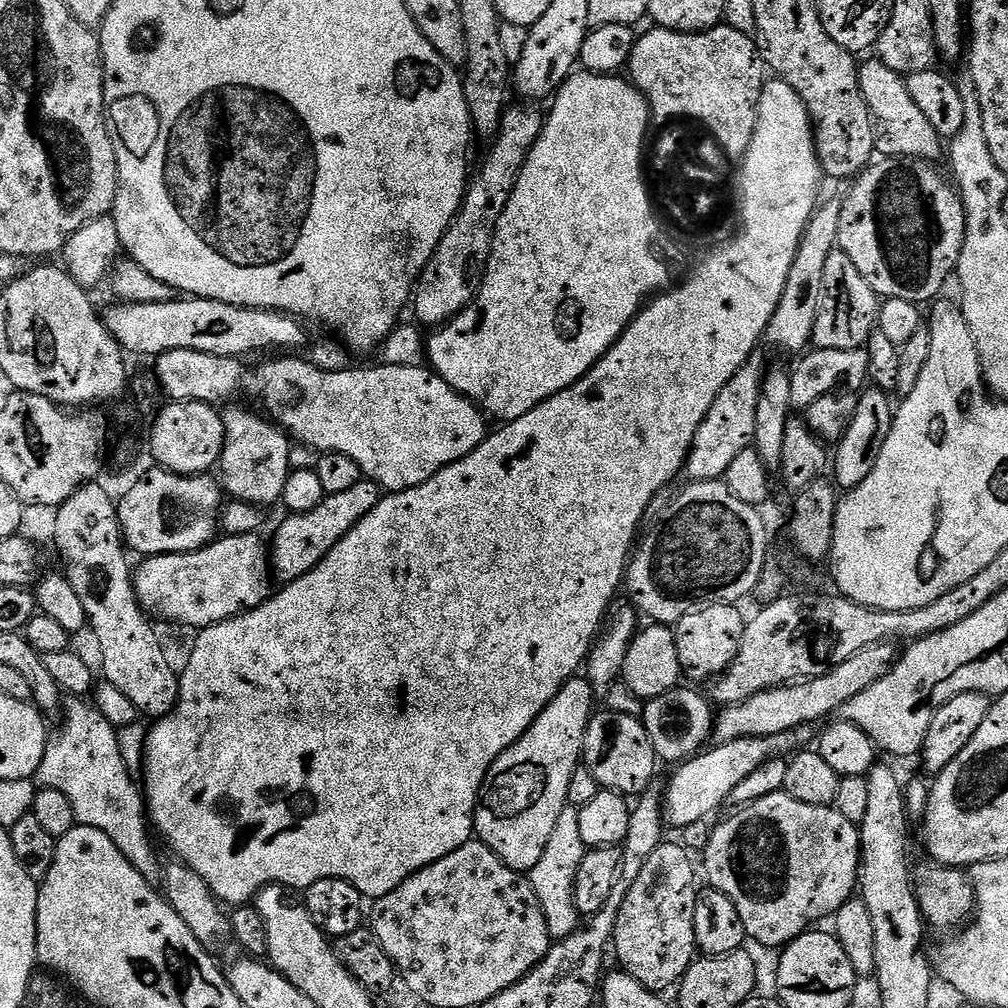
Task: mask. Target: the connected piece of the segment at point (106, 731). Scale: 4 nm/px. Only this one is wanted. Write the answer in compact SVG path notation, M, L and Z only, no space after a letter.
M84 698L69 699L63 705L63 716L60 737L49 739L34 777L35 783L38 782L40 788L59 790L70 801L77 824L102 830L148 884L159 885L162 862L156 858L156 850L148 837L146 801L137 777L132 776L130 770L126 770L126 762L122 762L116 737L118 729L102 718L95 703Z

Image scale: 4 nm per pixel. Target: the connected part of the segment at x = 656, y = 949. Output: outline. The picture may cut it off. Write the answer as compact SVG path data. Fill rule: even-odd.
M683 843L660 844L646 858L634 886L630 886L630 894L626 894L626 902L622 902L622 910L618 910L612 944L620 959L619 967L657 994L666 993L667 988L675 989L698 956L694 938L698 868L692 865L691 859Z

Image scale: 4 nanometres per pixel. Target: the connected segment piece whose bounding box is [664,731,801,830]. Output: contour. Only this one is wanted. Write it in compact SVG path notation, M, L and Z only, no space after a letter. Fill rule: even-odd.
M794 731L766 738L742 738L738 742L716 744L693 756L692 759L683 761L677 767L680 769L672 781L666 784L664 815L667 823L671 827L673 824L676 830L682 830L690 826L690 822L708 820L711 812L718 811L723 806L724 800L726 804L733 790L742 782L746 782L746 778L750 778L750 774L754 774L758 766L762 766L777 754L795 753L801 747L800 735L799 731Z

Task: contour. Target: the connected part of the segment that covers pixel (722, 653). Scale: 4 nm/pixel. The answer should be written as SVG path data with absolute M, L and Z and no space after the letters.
M711 604L708 608L700 608L683 616L674 626L676 645L678 646L678 662L681 673L692 680L705 680L711 682L718 676L723 676L728 667L734 662L740 644L744 640L744 625L746 616L740 613L741 609L735 604Z

